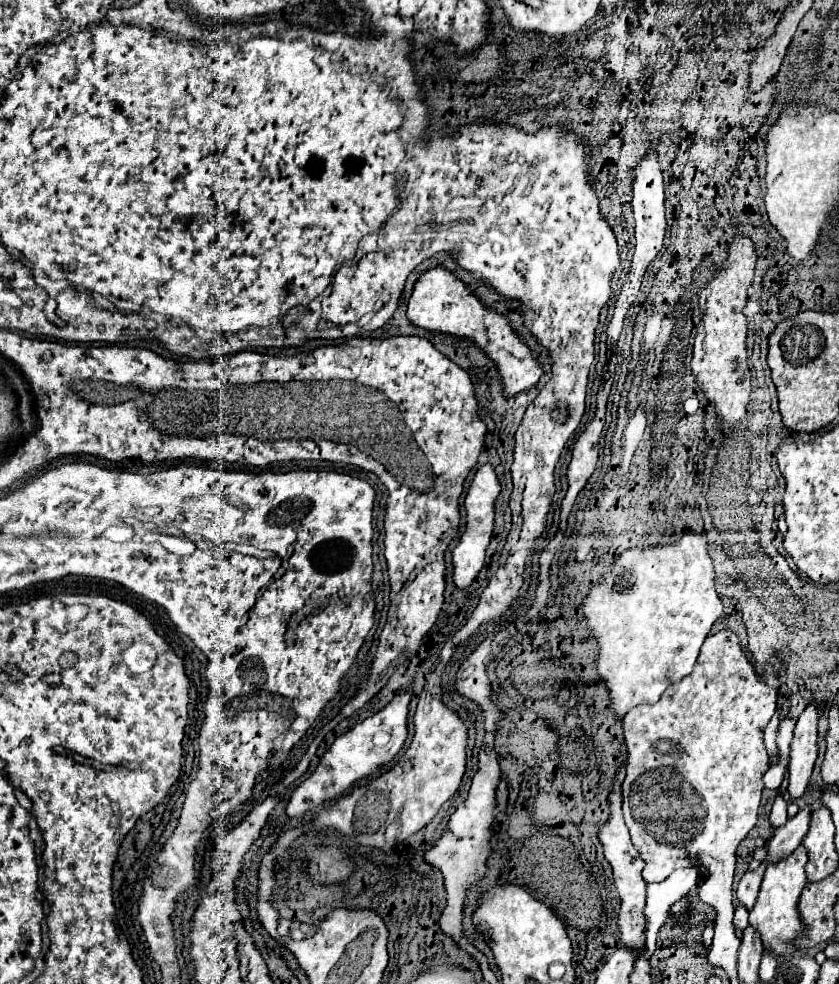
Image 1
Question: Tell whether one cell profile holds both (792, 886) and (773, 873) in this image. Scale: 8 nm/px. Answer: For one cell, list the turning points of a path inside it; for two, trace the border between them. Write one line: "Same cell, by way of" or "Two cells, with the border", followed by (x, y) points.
Same cell, by way of (783, 881)

